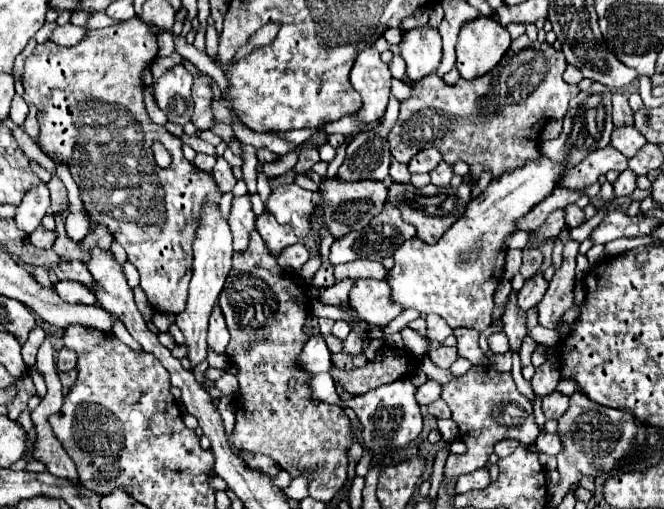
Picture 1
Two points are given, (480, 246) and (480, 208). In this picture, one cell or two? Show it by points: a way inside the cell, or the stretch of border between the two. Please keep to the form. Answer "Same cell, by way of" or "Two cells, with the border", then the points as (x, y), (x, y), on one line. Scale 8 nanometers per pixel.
Same cell, by way of (475, 227)

